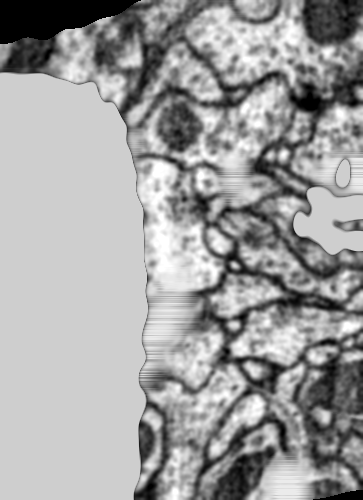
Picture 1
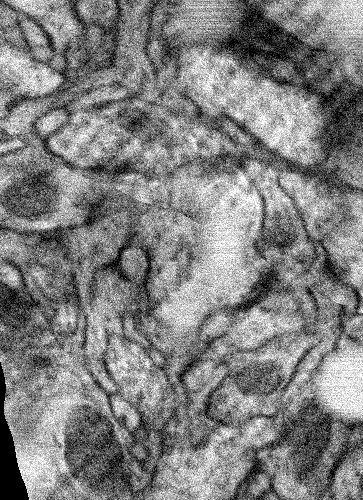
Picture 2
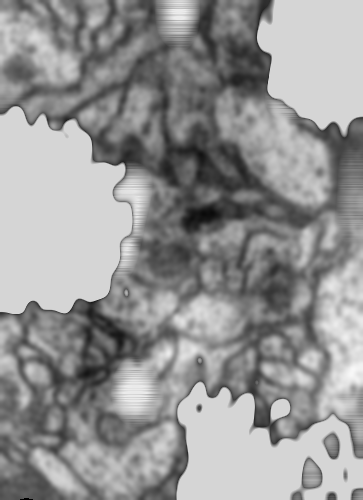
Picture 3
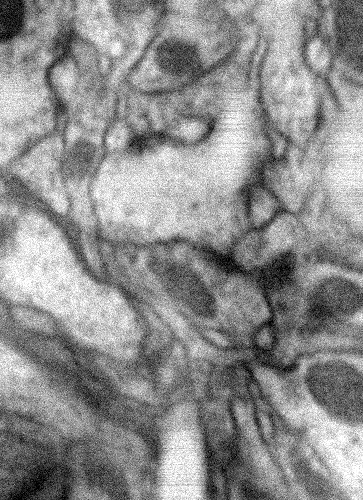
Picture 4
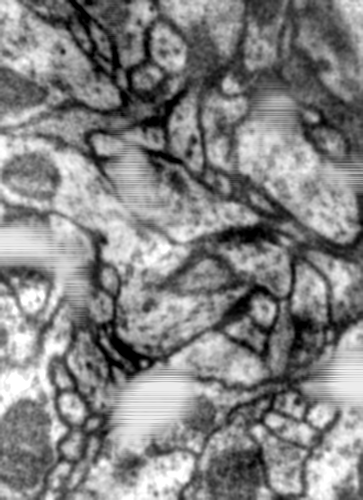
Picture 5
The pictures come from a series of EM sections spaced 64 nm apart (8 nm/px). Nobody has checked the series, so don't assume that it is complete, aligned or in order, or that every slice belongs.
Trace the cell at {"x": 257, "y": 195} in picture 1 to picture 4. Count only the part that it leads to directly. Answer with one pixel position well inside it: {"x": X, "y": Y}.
{"x": 125, "y": 107}

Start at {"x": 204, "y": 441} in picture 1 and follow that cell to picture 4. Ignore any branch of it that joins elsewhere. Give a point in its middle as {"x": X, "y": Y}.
{"x": 296, "y": 180}

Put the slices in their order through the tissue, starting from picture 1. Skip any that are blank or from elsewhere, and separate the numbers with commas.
1, 4, 2, 5, 3

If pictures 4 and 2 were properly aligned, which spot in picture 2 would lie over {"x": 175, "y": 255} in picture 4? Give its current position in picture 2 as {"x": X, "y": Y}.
{"x": 167, "y": 156}

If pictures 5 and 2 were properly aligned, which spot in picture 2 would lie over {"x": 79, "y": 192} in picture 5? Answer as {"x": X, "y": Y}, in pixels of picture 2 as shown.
{"x": 83, "y": 195}

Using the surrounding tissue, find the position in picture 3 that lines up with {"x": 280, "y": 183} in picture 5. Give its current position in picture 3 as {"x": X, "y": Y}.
{"x": 257, "y": 154}

